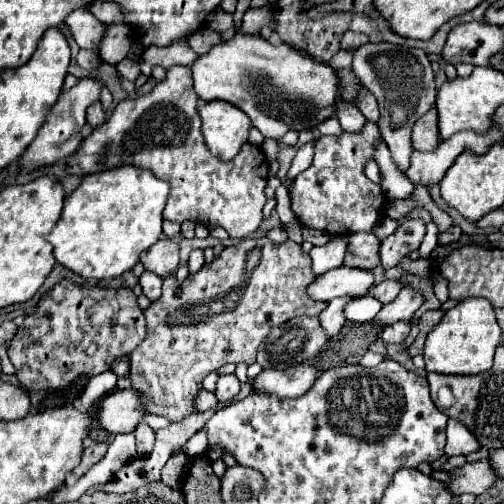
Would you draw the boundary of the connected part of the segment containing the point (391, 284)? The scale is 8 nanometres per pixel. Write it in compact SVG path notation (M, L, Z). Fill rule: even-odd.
M383 280L383 282L379 282L379 284L373 286L373 292L371 294L381 304L389 304L389 302L393 302L397 298L399 290L401 290L401 282L397 282L397 280Z

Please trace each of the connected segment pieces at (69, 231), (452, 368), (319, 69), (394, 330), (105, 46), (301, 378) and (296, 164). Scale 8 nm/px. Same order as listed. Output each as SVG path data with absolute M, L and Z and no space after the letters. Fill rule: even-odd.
M121 166L85 176L79 188L65 198L61 218L47 238L53 246L55 260L85 280L107 280L121 276L139 262L139 254L143 250L159 240L167 194L169 184L165 180L155 178L149 170L139 170L133 166Z
M467 298L447 310L443 320L427 334L425 370L439 374L479 374L493 366L495 348L501 342L501 328L495 320L493 306L485 298Z
M235 32L231 40L215 44L209 52L201 54L191 64L191 78L199 100L203 102L225 100L241 108L251 118L253 126L263 134L263 138L271 138L271 140L281 140L289 130L301 132L315 128L317 124L325 122L335 114L337 100L341 98L341 78L329 64L317 62L303 48L295 48L285 42L273 46L269 40L261 38L259 34Z
M393 322L383 328L381 340L385 344L401 344L409 334L409 324L407 322Z
M107 24L105 34L101 38L101 46L99 46L99 58L105 64L119 64L133 42L133 34L131 28L125 24Z
M299 364L289 366L285 370L263 370L251 386L257 392L275 394L279 398L297 398L305 394L313 386L313 380L317 380L319 376L321 376L319 368Z
M308 143L297 150L292 160L291 167L287 173L287 180L283 182L283 186L288 188L294 181L295 177L302 171L306 170L312 163L314 156L313 143Z

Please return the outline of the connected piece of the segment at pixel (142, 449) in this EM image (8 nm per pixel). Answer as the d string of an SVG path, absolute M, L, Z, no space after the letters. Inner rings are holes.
M139 422L133 434L137 438L137 452L139 452L139 456L147 456L153 450L153 444L155 444L155 434L153 434L151 426L147 426L145 422Z

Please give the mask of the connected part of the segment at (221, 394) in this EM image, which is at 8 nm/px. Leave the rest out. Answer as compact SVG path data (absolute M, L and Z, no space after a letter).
M229 374L229 376L221 376L219 382L217 382L217 400L219 402L231 402L235 400L235 396L239 394L239 380L235 374Z

